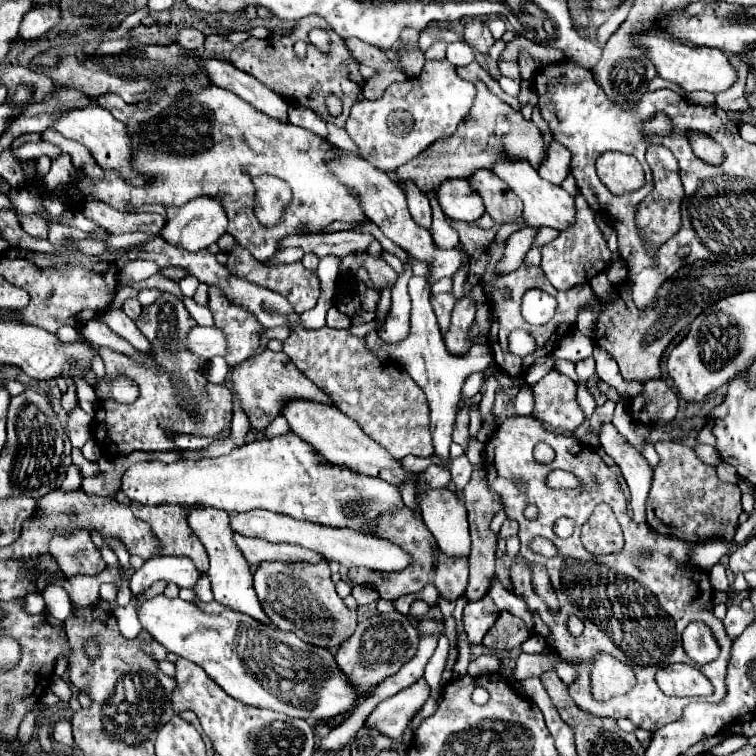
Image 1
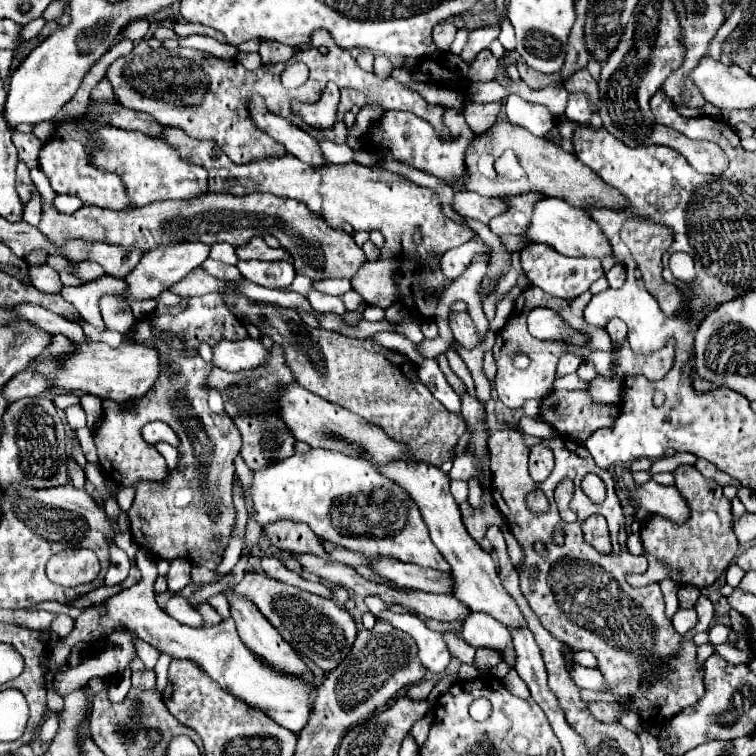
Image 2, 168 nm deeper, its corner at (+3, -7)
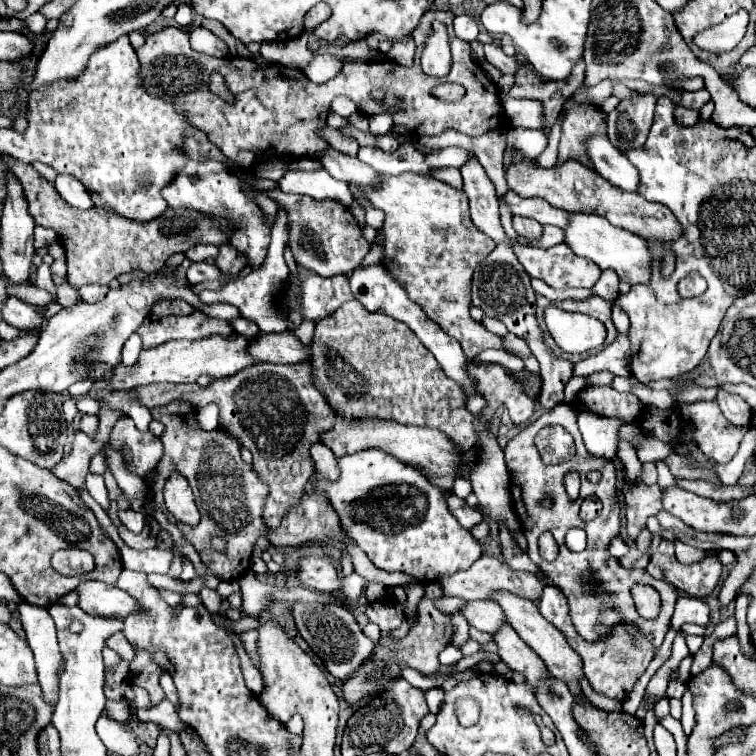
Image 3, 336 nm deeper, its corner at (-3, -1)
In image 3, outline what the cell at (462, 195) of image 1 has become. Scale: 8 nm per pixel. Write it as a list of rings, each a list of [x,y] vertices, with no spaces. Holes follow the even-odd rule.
[[[508,190],[504,200],[506,200],[508,208],[512,210],[512,214],[528,216],[528,218],[538,220],[540,224],[554,224],[558,228],[566,228],[568,226],[568,212],[550,206],[546,200],[522,198],[514,190]]]

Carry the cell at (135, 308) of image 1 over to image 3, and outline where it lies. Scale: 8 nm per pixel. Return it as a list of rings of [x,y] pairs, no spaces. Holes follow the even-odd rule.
[[[82,286],[82,288],[78,288],[78,298],[82,300],[82,302],[88,302],[88,304],[92,304],[92,302],[98,302],[98,300],[102,300],[104,298],[104,294],[108,292],[108,286]]]

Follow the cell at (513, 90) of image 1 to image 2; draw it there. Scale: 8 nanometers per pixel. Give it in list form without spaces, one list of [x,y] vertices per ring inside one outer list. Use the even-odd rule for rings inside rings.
[[[510,94],[506,98],[506,114],[510,122],[528,128],[532,134],[545,137],[550,128],[554,128],[556,120],[550,110],[542,104],[530,104],[518,94]]]

